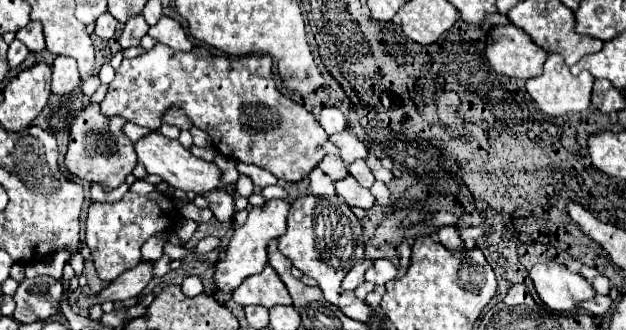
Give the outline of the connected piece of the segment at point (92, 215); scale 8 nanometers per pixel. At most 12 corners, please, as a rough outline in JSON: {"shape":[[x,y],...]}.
{"shape":[[158,191],[92,203],[86,245],[106,283],[140,263],[140,247],[178,227]]}

